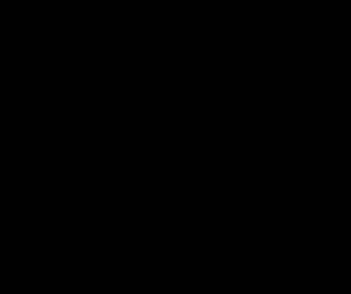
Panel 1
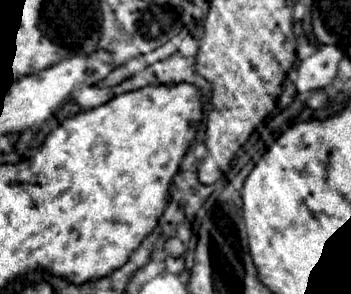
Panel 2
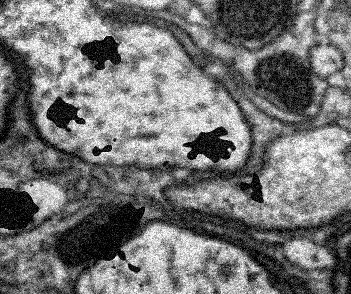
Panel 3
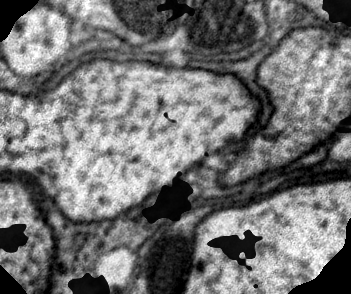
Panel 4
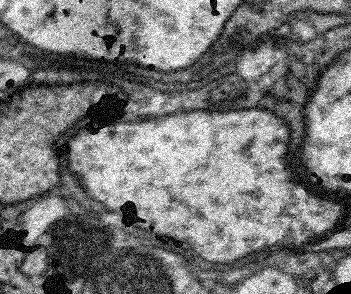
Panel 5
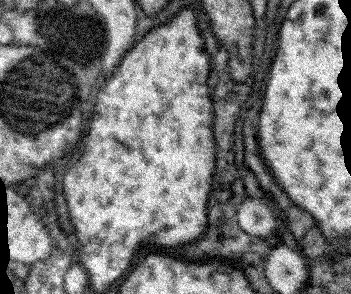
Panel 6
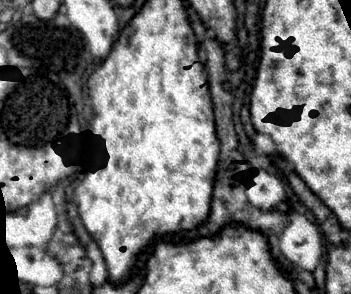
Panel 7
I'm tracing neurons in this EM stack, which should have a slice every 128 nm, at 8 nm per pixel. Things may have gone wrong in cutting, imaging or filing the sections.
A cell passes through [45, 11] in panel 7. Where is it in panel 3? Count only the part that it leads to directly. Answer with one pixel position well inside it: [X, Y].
[326, 60]

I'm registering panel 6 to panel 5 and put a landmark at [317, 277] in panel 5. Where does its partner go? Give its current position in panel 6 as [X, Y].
[39, 283]

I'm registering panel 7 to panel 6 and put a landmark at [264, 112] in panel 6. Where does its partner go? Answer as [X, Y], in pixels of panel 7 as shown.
[257, 98]

